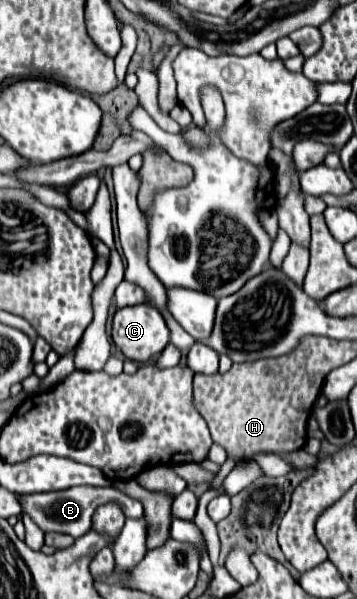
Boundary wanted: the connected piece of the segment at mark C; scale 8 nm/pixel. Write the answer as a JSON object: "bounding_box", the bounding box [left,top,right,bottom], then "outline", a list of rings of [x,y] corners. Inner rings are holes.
{"bounding_box":[111,304,169,362],"outline":[[[149,304],[119,308],[113,318],[111,338],[135,362],[147,362],[169,344],[169,328],[161,312]]]}

